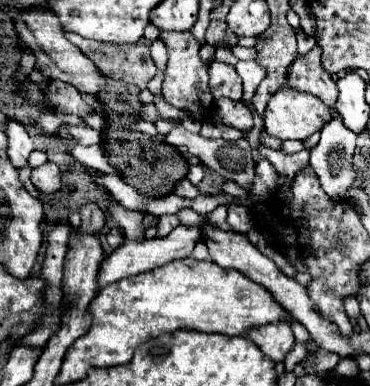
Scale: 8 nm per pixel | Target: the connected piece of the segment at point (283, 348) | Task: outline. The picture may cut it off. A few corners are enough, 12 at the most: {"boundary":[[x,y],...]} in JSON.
{"boundary":[[287,321],[251,327],[247,337],[273,361],[295,343]]}

